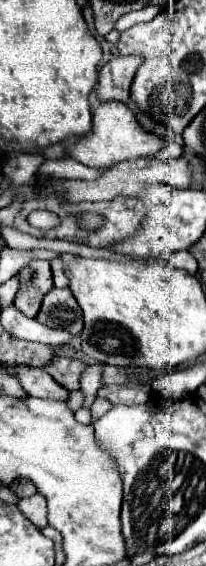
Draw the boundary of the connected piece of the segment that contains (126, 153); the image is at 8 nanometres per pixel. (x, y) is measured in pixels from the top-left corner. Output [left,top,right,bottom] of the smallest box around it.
[68,102,168,168]

